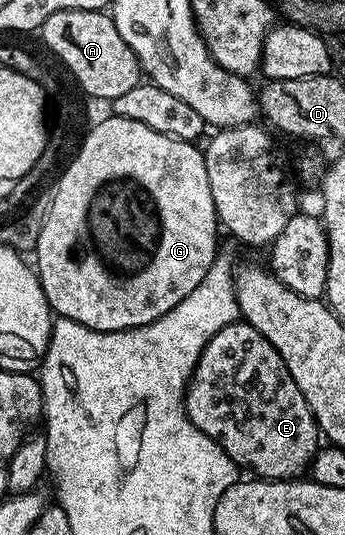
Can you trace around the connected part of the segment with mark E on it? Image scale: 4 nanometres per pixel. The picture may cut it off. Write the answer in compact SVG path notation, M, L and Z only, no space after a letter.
M237 322L227 324L202 350L188 381L188 391L184 393L184 413L241 469L249 468L253 477L261 480L295 480L309 471L312 460L322 444L322 433L312 416L298 382L290 378L286 362L270 346L262 333L249 324Z

